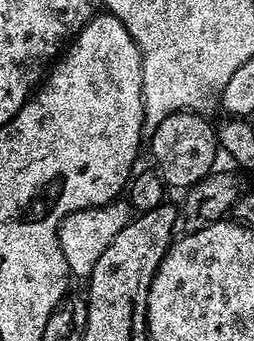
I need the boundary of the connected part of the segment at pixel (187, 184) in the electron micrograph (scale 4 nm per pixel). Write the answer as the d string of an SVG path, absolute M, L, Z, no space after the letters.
M185 111L166 115L162 123L150 134L152 161L155 172L160 174L169 190L187 191L213 172L212 164L218 154L218 133L200 111Z

